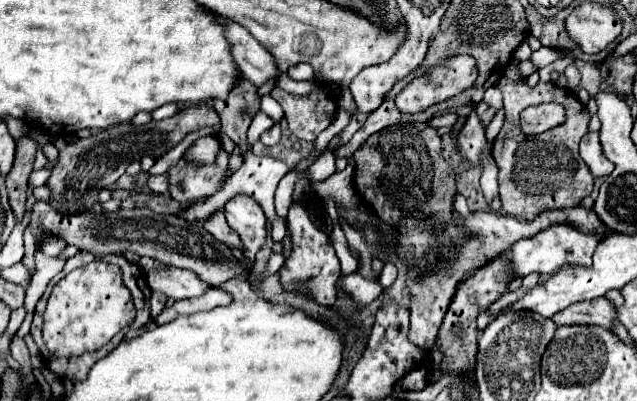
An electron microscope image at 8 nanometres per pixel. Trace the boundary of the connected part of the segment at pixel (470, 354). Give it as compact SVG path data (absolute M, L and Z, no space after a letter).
M499 254L495 256L495 260L489 260L485 266L477 268L475 274L457 288L449 310L443 318L443 324L439 328L439 336L437 336L437 346L443 350L445 358L443 362L447 362L447 374L449 372L461 372L467 368L475 368L475 354L477 354L477 324L475 318L477 314L487 308L489 304L493 304L495 300L499 300L507 290L509 284L515 280L515 276L511 274L511 260L507 254Z

